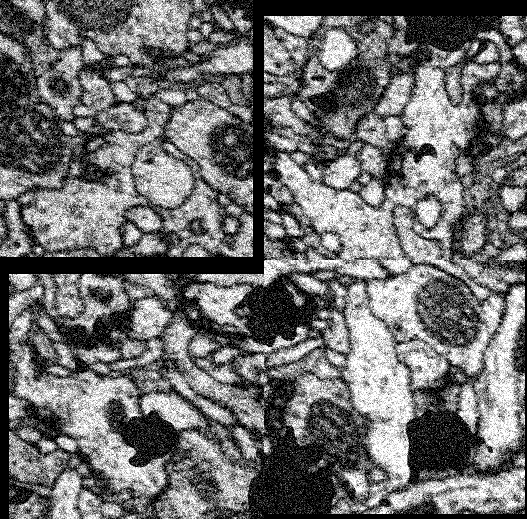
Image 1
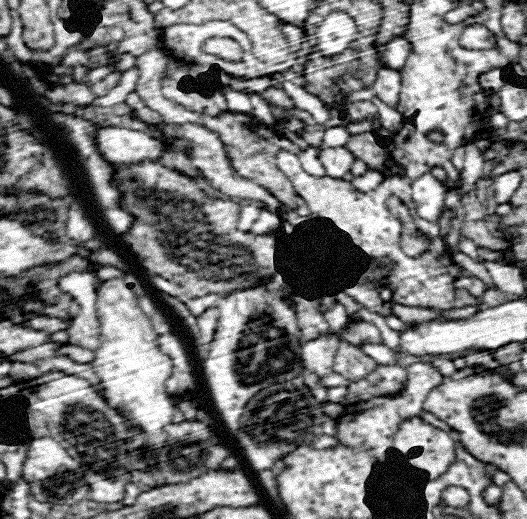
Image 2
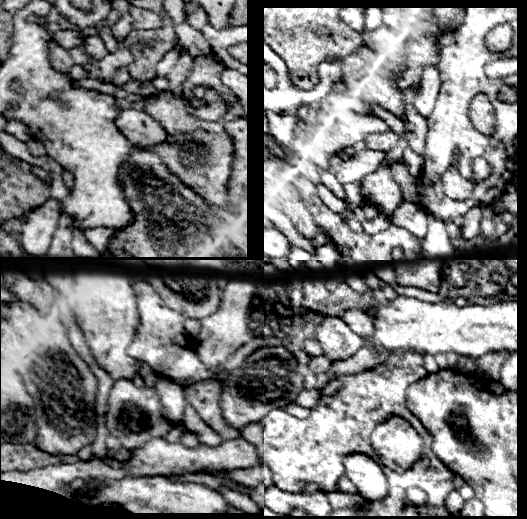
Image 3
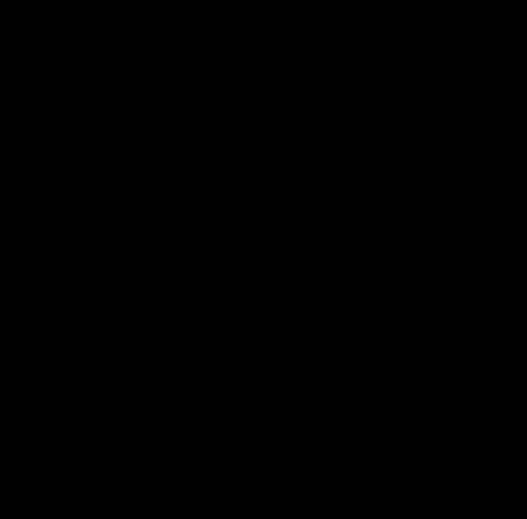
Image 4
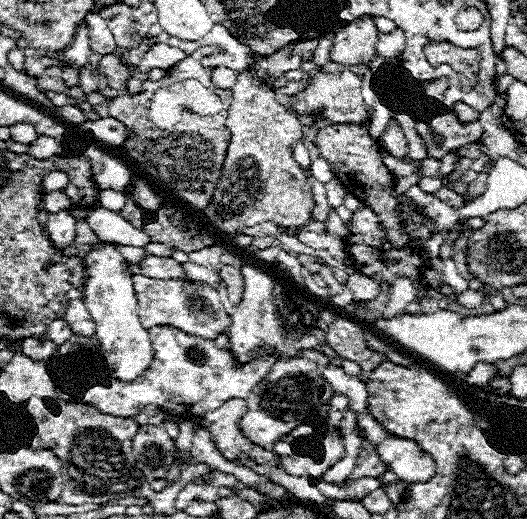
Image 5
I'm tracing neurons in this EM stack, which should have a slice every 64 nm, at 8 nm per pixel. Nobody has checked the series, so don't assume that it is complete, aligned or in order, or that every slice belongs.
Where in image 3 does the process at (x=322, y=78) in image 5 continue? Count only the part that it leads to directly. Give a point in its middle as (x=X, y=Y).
(x=381, y=142)

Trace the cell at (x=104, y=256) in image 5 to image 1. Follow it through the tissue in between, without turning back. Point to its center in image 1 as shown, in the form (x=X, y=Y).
(x=379, y=387)

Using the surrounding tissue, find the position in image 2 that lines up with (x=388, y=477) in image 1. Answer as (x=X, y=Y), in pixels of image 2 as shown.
(x=141, y=474)

